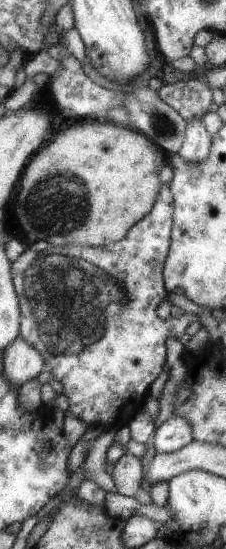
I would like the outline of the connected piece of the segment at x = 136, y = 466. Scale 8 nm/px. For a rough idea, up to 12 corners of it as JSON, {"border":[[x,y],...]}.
{"border":[[125,452],[111,468],[115,492],[133,497],[140,459]]}

